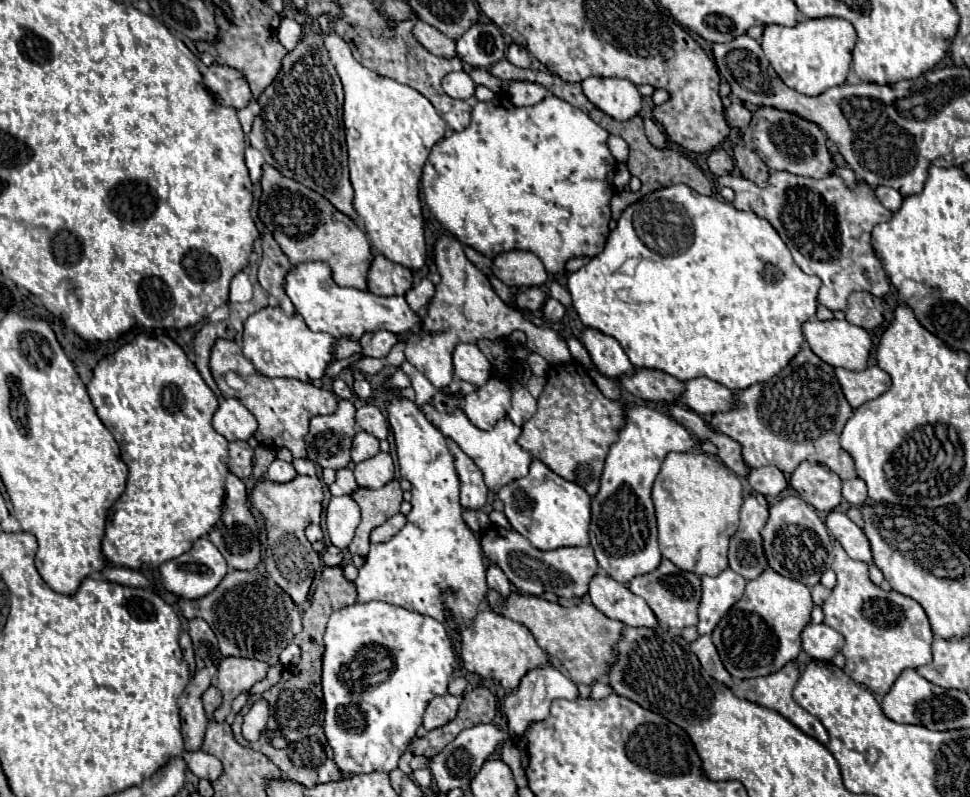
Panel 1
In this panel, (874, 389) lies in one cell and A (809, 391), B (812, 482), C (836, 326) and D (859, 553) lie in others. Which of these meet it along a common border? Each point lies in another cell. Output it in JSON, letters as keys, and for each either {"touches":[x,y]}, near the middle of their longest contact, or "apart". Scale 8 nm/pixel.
{"A":{"touches":[842,390]},"B":"apart","C":{"touches":[851,370]},"D":"apart"}

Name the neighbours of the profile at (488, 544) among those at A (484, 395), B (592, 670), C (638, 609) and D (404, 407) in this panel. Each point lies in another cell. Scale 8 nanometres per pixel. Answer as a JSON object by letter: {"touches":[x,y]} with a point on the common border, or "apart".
{"A":"apart","B":{"touches":[527,594]},"C":{"touches":[589,583]},"D":{"touches":[482,550]}}

